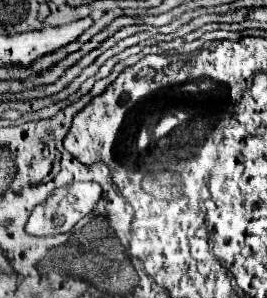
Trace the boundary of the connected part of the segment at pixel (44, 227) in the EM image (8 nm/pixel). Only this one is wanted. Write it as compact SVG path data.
M75 182L65 192L55 192L47 202L33 208L25 232L31 236L49 236L73 230L73 226L91 214L101 200L101 188L95 182Z

